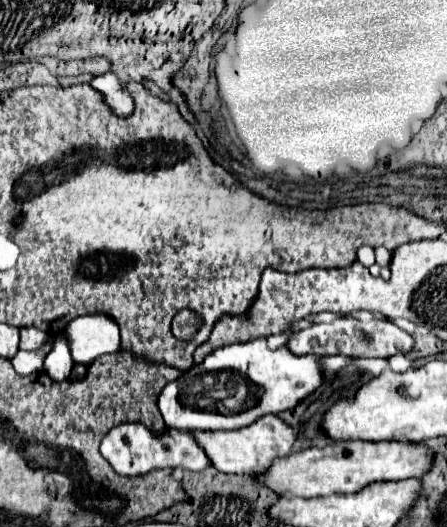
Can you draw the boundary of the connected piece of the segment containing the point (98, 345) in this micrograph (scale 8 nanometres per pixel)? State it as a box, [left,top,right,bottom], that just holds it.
[66,314,120,364]

